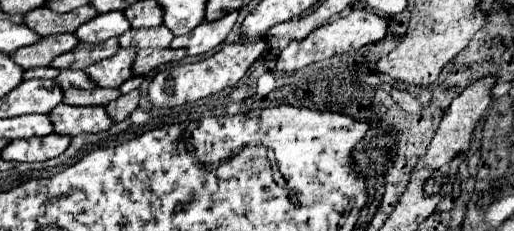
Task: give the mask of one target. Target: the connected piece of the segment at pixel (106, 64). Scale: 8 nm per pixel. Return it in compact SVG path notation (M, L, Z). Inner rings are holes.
M120 49L110 59L102 59L84 69L90 81L98 87L120 87L126 79L132 77L132 61L136 57L136 49Z

